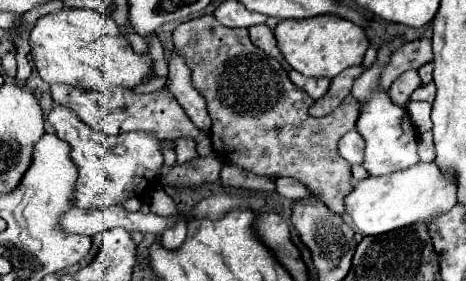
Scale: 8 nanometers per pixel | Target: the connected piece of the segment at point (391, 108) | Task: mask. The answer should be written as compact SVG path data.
M396 39L396 41L390 41L386 47L382 47L378 51L378 61L366 73L362 73L352 85L352 95L356 99L364 99L364 111L360 113L356 129L360 131L360 135L366 141L366 157L364 157L362 165L370 175L386 175L386 173L402 171L420 161L420 157L416 153L418 133L410 123L408 111L404 107L396 107L388 99L386 91L376 91L376 79L380 79L380 67L384 67L384 59L388 59L390 51L394 51L396 47L402 47L402 45L404 45L404 41Z

